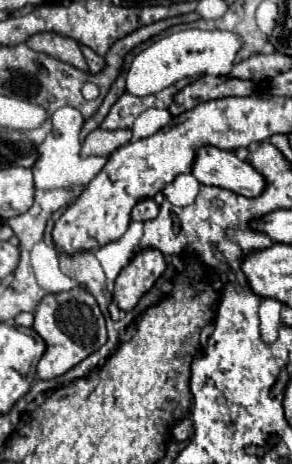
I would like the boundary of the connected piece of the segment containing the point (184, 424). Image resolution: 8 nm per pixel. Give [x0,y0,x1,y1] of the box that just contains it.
[169,418,193,442]

